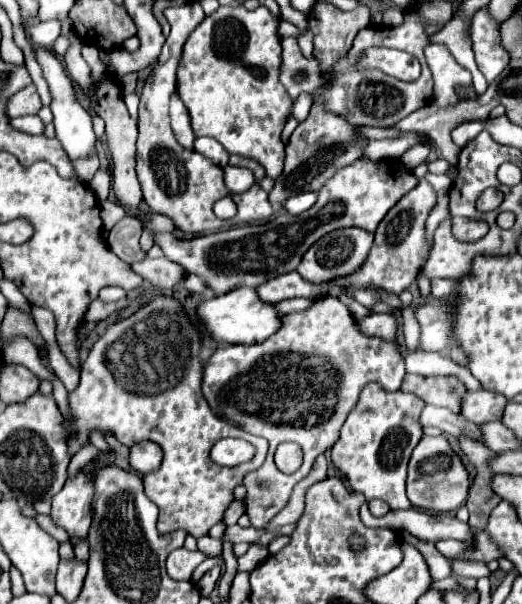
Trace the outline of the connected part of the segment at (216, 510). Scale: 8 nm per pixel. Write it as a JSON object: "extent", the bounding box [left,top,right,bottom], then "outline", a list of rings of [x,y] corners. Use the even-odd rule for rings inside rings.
{"extent":[65,297,267,537],"outline":[[[157,297],[155,301],[151,301],[149,305],[141,307],[137,313],[133,313],[131,317],[127,317],[127,319],[123,319],[123,321],[111,325],[111,327],[105,331],[105,335],[99,337],[99,341],[97,341],[97,343],[93,345],[93,349],[89,351],[89,357],[87,357],[85,363],[81,365],[81,383],[77,385],[75,391],[69,393],[69,417],[65,417],[65,429],[69,431],[69,437],[67,437],[67,449],[69,449],[71,457],[73,457],[81,447],[89,445],[89,435],[91,435],[93,431],[103,433],[103,437],[113,435],[119,443],[123,443],[123,445],[127,445],[127,447],[131,447],[133,443],[137,443],[137,441],[141,441],[141,439],[151,439],[151,441],[155,441],[155,443],[163,449],[163,463],[161,463],[161,467],[159,467],[157,471],[143,475],[143,485],[145,485],[145,495],[147,495],[147,497],[149,497],[149,499],[159,507],[157,529],[159,529],[161,533],[169,533],[169,531],[175,531],[175,529],[183,529],[183,531],[187,531],[187,533],[193,535],[193,537],[201,537],[201,535],[207,533],[207,531],[209,531],[217,521],[221,521],[221,517],[223,517],[227,505],[229,505],[231,499],[233,499],[231,489],[233,489],[235,485],[241,483],[241,479],[243,479],[245,473],[249,473],[249,471],[261,467],[263,461],[265,461],[265,455],[267,455],[267,441],[265,441],[263,437],[255,437],[255,435],[251,435],[251,433],[239,429],[237,425],[231,425],[229,421],[217,417],[217,415],[209,409],[209,405],[207,405],[207,401],[205,401],[205,397],[203,397],[203,393],[201,393],[201,371],[203,371],[203,363],[201,363],[199,357],[197,357],[199,347],[201,347],[201,343],[199,343],[199,331],[197,331],[197,327],[193,325],[193,321],[185,315],[185,311],[181,309],[181,305],[179,305],[175,299],[171,299],[171,297]],[[117,341],[123,341],[121,357],[119,357],[119,355],[109,355],[109,349],[111,349]],[[225,437],[237,437],[237,439],[245,439],[245,441],[249,441],[249,443],[255,447],[255,455],[253,455],[253,459],[249,459],[247,463],[237,465],[237,467],[233,467],[233,469],[231,469],[231,467],[219,467],[219,465],[215,465],[215,463],[209,459],[209,449],[211,449],[219,439],[225,439]]]}

